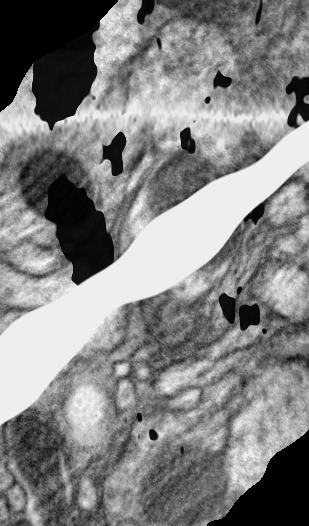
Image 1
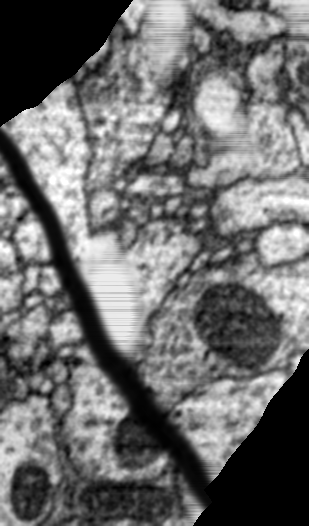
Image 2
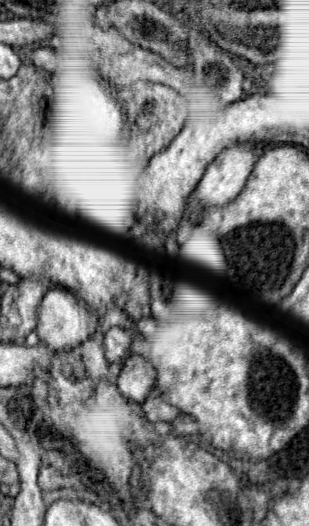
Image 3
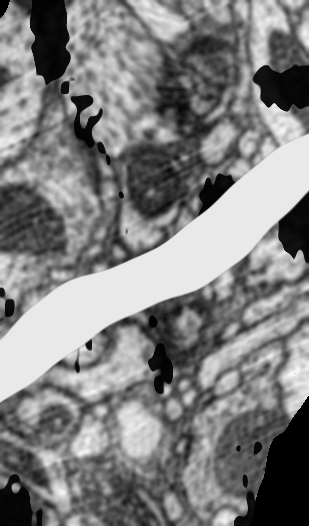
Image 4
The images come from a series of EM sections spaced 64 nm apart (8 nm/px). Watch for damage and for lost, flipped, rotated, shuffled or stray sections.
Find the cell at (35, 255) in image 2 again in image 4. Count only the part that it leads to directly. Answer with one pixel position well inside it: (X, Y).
(276, 255)

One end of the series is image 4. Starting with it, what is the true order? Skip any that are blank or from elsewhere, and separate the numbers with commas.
4, 1, 3, 2

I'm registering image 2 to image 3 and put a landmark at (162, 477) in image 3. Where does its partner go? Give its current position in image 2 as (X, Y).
(10, 428)

